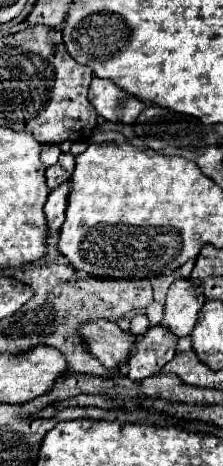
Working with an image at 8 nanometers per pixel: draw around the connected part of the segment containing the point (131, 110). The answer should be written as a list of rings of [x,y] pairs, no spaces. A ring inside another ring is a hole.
[[[96,76],[92,78],[88,100],[104,120],[116,124],[132,124],[144,110],[144,104],[140,104],[140,100],[128,96],[128,92],[122,92],[110,80],[102,80]]]

